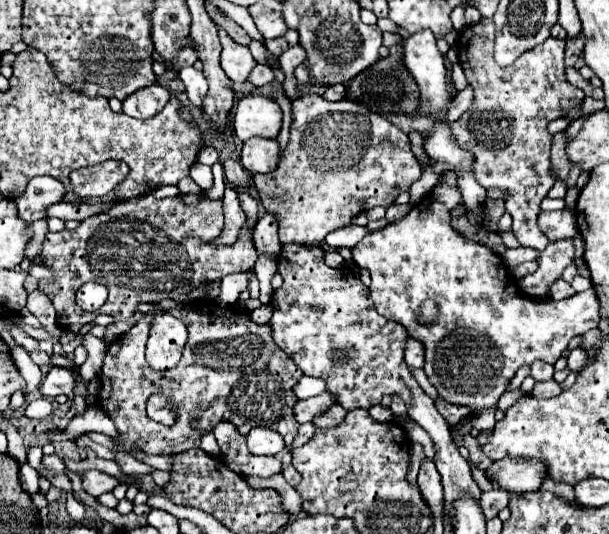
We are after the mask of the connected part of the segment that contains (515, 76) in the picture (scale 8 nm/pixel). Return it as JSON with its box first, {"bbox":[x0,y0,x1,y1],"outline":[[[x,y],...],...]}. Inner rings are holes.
{"bbox":[451,18,585,250],"outline":[[[481,18],[477,24],[459,32],[455,50],[461,68],[475,90],[475,100],[471,108],[453,122],[451,130],[459,146],[473,152],[477,182],[485,190],[507,190],[509,196],[505,198],[505,208],[513,216],[513,232],[519,244],[543,250],[549,240],[537,226],[537,214],[541,200],[555,184],[549,166],[553,138],[547,132],[547,122],[561,118],[563,110],[573,102],[581,102],[585,94],[579,88],[573,88],[565,78],[565,40],[547,38],[543,44],[521,54],[511,66],[501,68],[493,62],[493,38],[495,28],[491,18]]]}

